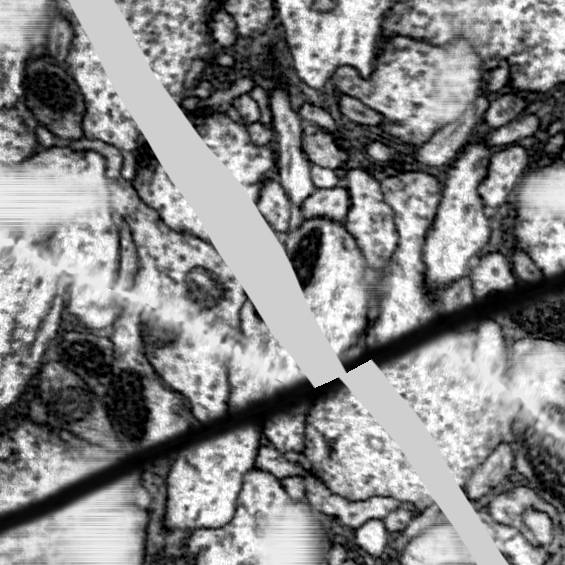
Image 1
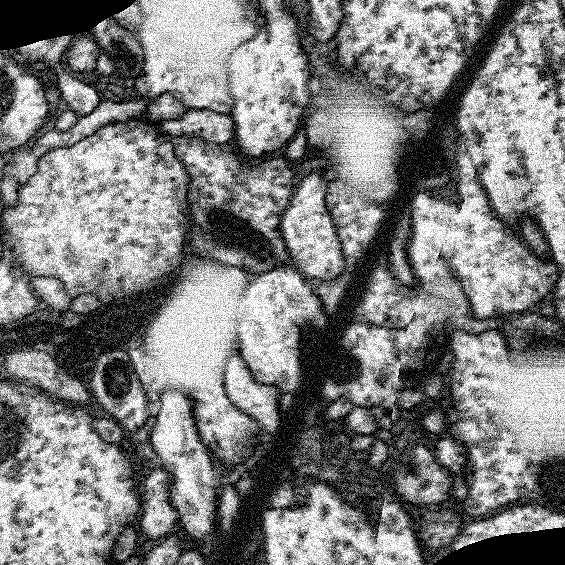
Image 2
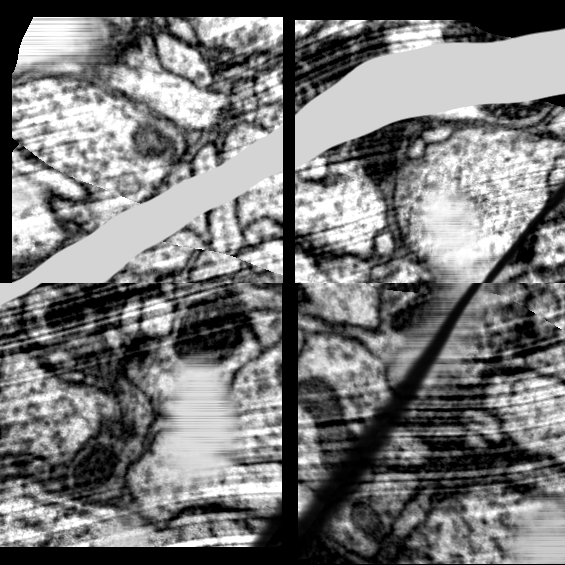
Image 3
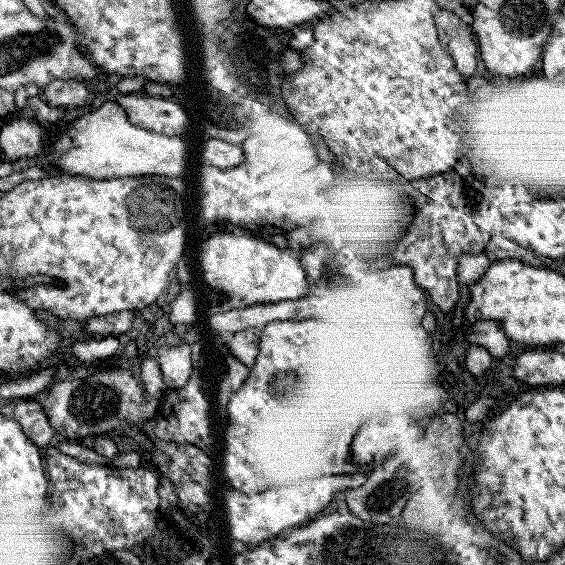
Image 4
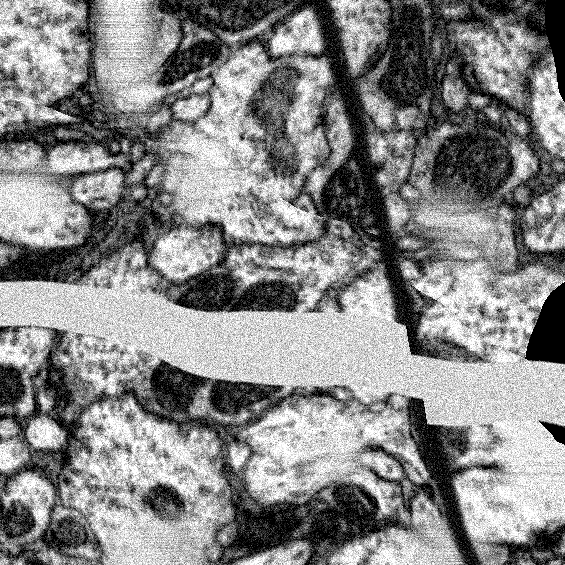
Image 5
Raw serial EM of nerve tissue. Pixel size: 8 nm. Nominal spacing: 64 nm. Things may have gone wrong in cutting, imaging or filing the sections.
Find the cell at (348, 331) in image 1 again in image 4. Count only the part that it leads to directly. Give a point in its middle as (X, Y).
(233, 271)

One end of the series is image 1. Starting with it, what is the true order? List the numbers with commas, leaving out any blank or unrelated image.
1, 2, 3, 4, 5

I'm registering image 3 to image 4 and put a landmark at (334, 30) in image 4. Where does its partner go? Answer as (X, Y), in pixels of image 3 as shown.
(472, 138)

